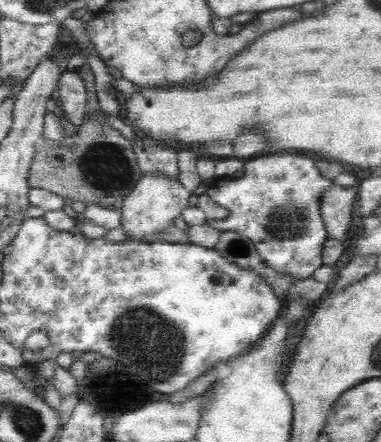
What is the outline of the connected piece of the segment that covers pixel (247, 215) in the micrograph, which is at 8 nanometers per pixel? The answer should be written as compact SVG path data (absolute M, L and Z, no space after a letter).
M262 156L244 166L245 173L228 181L215 179L207 187L207 194L220 206L228 208L230 214L223 219L206 218L204 224L220 231L234 231L249 238L257 248L266 266L283 273L289 278L305 280L323 266L322 251L328 240L325 224L321 215L321 200L325 192L334 185L333 181L324 178L316 168L317 164L310 158L302 156Z

